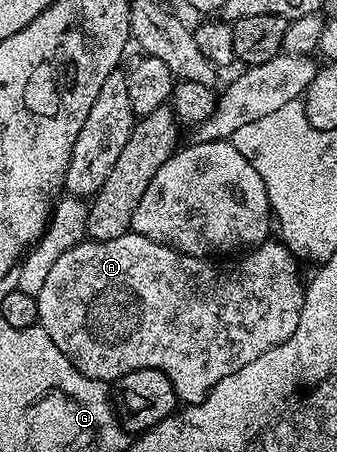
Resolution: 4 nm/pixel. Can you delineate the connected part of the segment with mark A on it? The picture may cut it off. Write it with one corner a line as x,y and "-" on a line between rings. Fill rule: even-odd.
133,231
107,241
83,239
76,247
64,251
64,255
60,255
60,259
56,259
52,271
48,271
48,279
44,279
44,287
40,287
40,291
36,295
38,298
38,324
44,331
48,331
48,339
52,339
52,343
56,343
56,347
60,347
63,357
68,358
84,375
97,381
113,383
132,371
141,369
164,371
164,375
168,375
168,379
176,391
179,402
183,406
195,405
210,394
212,387
216,387
216,383
220,383
220,379
232,375
232,371
240,371
240,367
260,359
260,355
264,355
264,351
287,341
292,335
292,331
296,331
296,327
300,323
306,290
304,277
302,281
301,275
298,274
297,263
299,264
299,262
296,260
295,254
290,252
289,247
281,240
267,239
262,244
243,252
239,257
242,258
232,262
231,265
213,265
215,263
213,260
181,253
168,245
161,245
152,239
144,239
144,235

